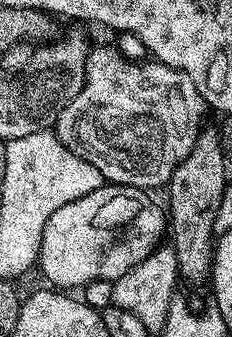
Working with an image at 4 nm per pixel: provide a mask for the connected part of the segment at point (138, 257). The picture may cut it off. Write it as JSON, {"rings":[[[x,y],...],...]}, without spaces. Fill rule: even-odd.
{"rings":[[[106,183],[100,189],[88,193],[88,197],[80,197],[52,213],[48,225],[44,227],[44,237],[40,245],[37,266],[42,267],[42,275],[49,286],[54,289],[74,289],[70,287],[86,287],[97,279],[113,281],[124,277],[132,265],[140,265],[140,261],[148,258],[155,247],[163,242],[168,231],[168,215],[149,199],[147,192],[141,187],[125,187],[119,183]]]}

